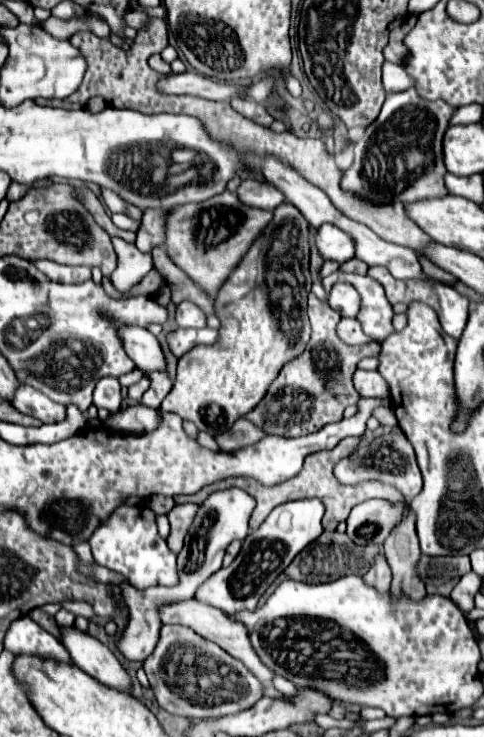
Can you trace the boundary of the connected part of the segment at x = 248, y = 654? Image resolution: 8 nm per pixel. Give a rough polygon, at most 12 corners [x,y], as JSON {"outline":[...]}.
{"outline":[[196,599],[158,609],[160,621],[188,625],[246,663],[262,683],[262,665],[246,627]]}

